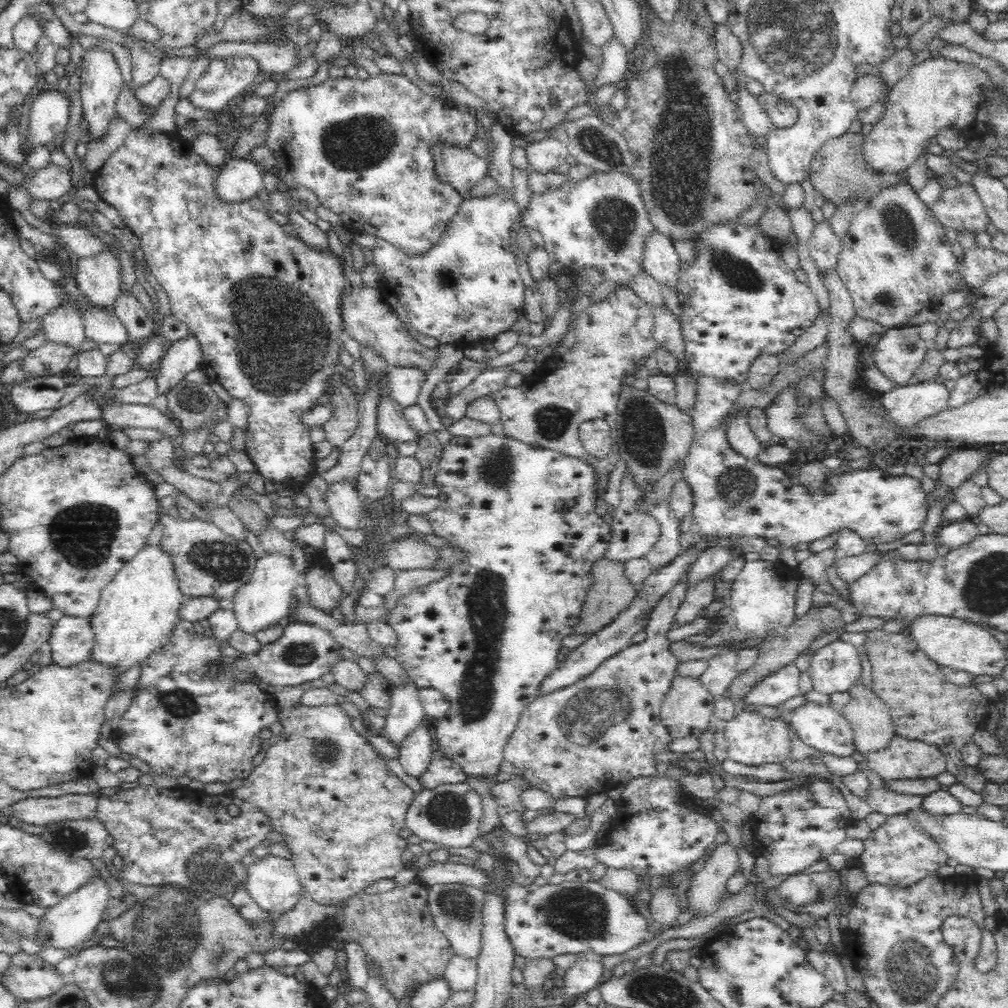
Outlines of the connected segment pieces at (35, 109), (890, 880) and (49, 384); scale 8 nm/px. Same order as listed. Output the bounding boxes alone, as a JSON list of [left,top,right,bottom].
[[23,86,68,157],[858,814,949,890],[10,375,66,415]]

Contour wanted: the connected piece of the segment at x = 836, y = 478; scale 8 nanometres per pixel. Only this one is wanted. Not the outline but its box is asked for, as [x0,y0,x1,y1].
[682,376,930,548]

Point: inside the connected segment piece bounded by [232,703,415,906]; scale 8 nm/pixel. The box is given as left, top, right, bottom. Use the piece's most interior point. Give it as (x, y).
(338, 807)

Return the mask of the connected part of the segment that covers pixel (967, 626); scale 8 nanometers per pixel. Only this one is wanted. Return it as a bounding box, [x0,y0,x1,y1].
[910,615,1006,676]

